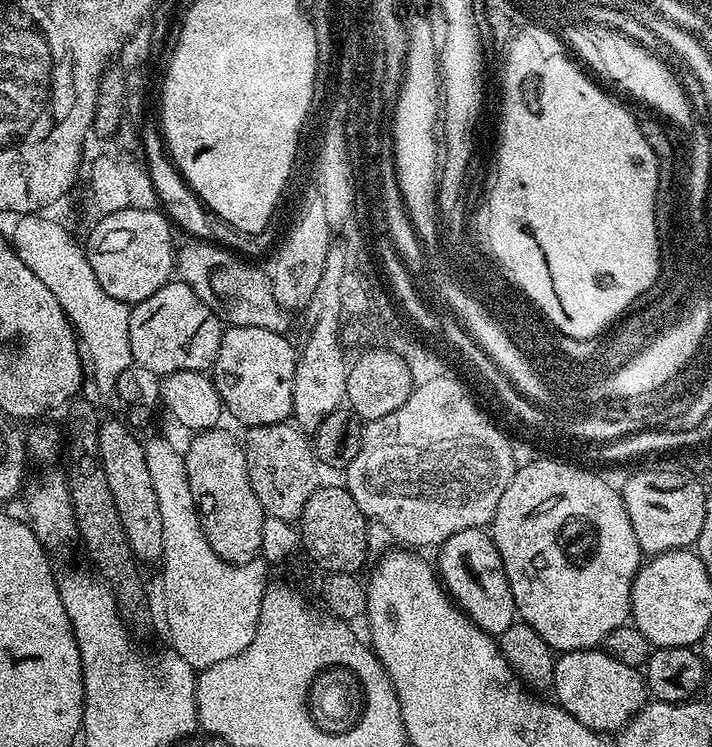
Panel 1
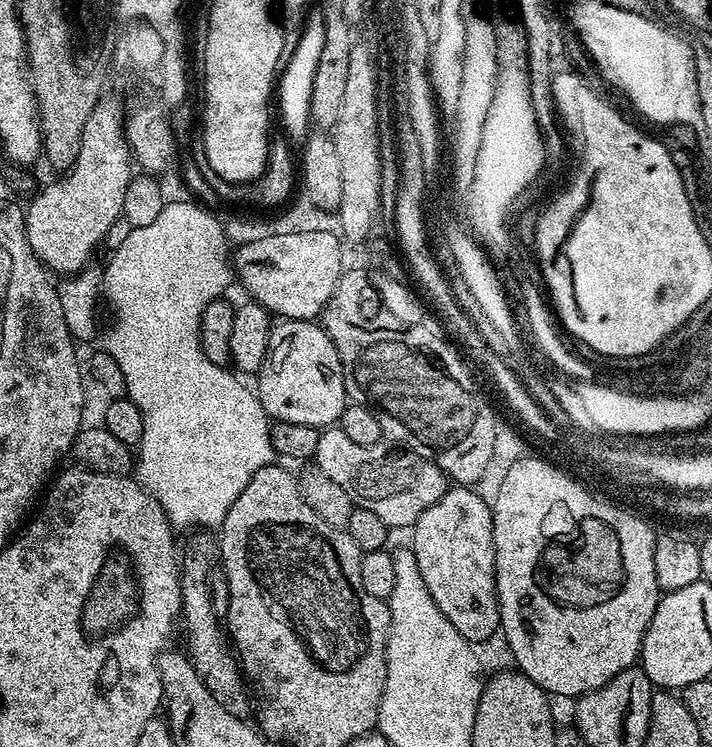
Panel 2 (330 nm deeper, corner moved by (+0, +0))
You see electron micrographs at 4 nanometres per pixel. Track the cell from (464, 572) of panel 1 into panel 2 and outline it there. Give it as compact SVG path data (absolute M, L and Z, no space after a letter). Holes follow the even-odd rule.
M452 486L434 502L411 525L412 541L410 547L414 558L418 558L418 571L422 574L422 582L426 582L426 590L430 590L430 598L446 614L450 626L462 634L469 644L480 646L483 640L500 632L500 600L496 596L496 547L494 546L494 526L492 515L485 497L479 491L468 486Z

